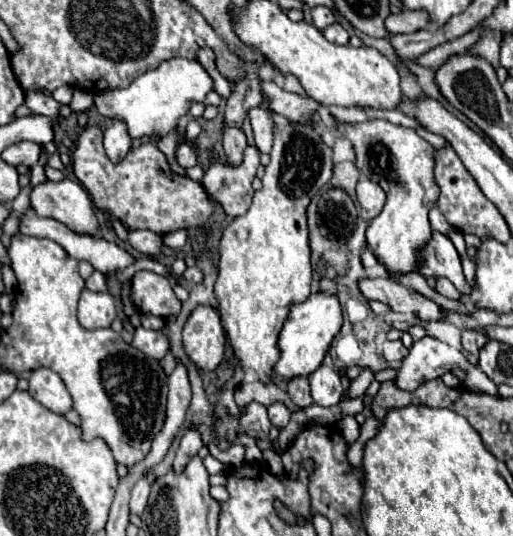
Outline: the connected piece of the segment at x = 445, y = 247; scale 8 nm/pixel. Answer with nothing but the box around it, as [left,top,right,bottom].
[417,232,471,294]

